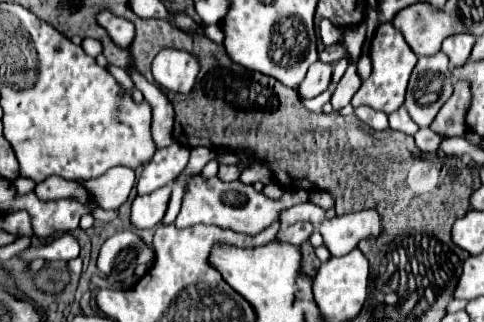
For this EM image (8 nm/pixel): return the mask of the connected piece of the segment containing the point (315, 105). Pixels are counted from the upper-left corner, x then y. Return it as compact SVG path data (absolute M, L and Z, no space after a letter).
M326 90L324 94L320 94L320 96L316 96L316 98L312 98L312 100L304 100L304 106L308 108L308 110L312 110L312 112L322 112L322 106L326 104L326 102L330 102L330 90Z

